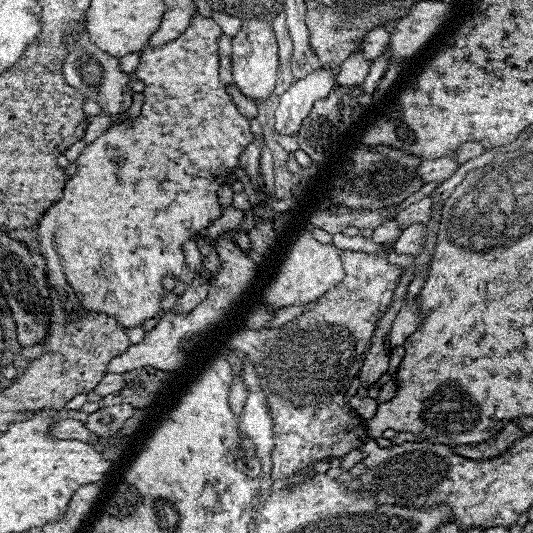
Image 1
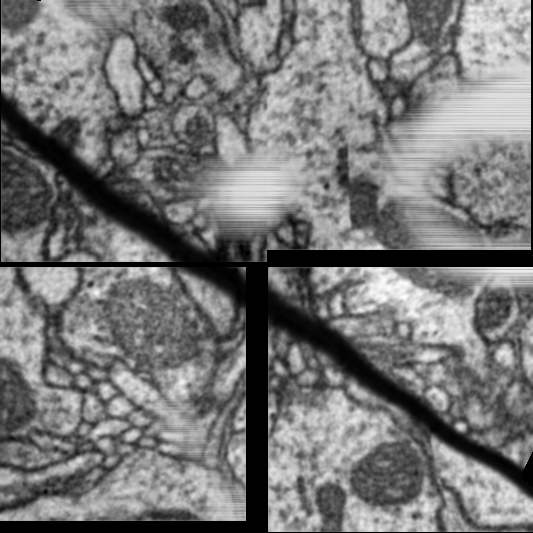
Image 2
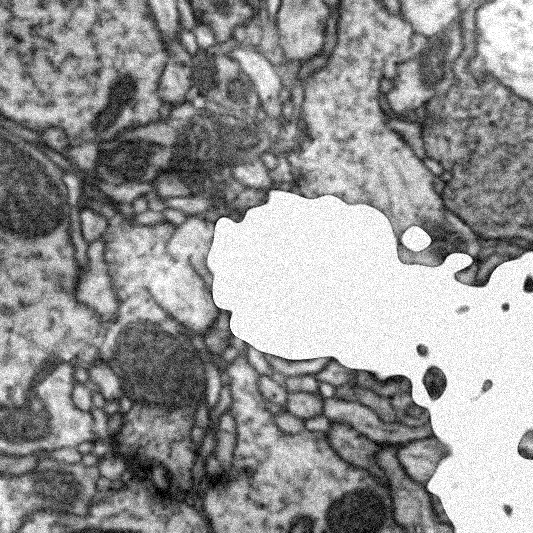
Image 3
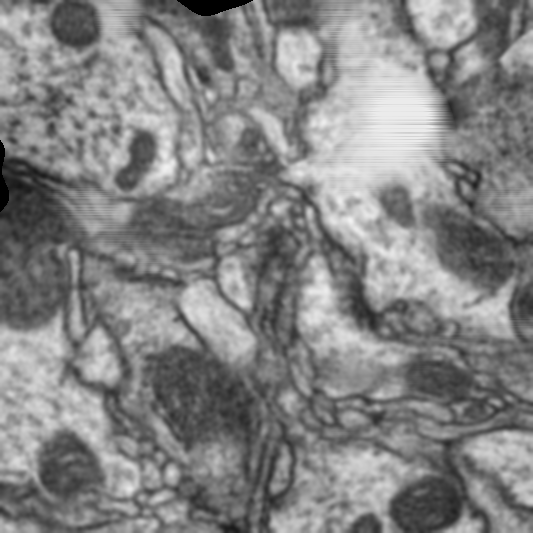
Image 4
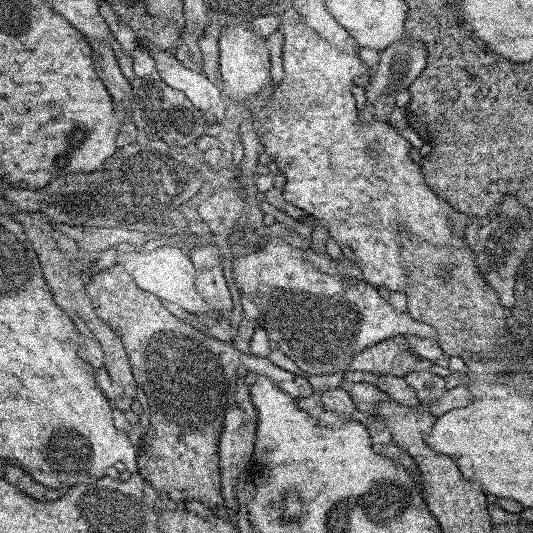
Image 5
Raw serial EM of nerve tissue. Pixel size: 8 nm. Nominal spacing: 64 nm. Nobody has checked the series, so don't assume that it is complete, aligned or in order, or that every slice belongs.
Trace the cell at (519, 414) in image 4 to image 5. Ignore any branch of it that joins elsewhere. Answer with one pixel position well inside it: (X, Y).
(450, 400)

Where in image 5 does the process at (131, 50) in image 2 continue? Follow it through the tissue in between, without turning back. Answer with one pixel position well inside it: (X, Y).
(81, 12)

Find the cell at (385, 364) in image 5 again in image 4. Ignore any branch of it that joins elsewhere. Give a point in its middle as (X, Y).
(433, 380)

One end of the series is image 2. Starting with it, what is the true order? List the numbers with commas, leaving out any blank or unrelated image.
2, 4, 3, 1, 5

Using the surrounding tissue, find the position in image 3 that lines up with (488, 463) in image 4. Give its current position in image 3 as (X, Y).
(420, 475)

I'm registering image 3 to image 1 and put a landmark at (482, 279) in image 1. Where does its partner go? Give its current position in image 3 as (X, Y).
(23, 267)

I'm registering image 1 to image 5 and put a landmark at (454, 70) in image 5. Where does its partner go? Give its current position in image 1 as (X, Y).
(36, 87)

